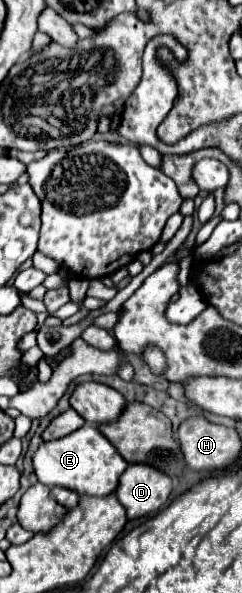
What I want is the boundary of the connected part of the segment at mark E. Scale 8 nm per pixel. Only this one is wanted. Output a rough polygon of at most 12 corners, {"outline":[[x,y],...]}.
{"outline":[[96,424],[32,456],[38,482],[108,496],[128,462]]}

